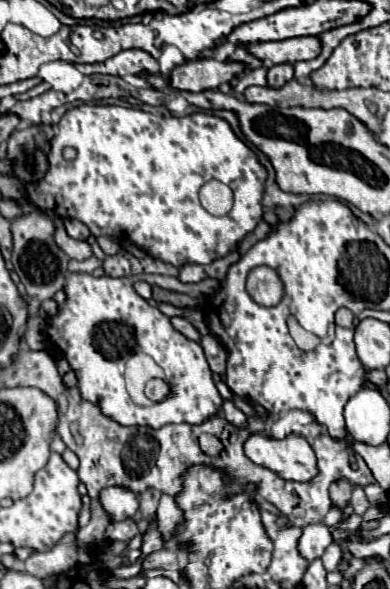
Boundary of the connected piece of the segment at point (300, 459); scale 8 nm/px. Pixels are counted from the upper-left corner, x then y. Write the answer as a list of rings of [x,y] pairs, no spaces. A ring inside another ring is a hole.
[[[253,433],[245,445],[245,455],[263,467],[269,467],[283,479],[309,481],[317,475],[317,459],[305,437],[291,433],[283,439],[273,439],[267,433]]]

